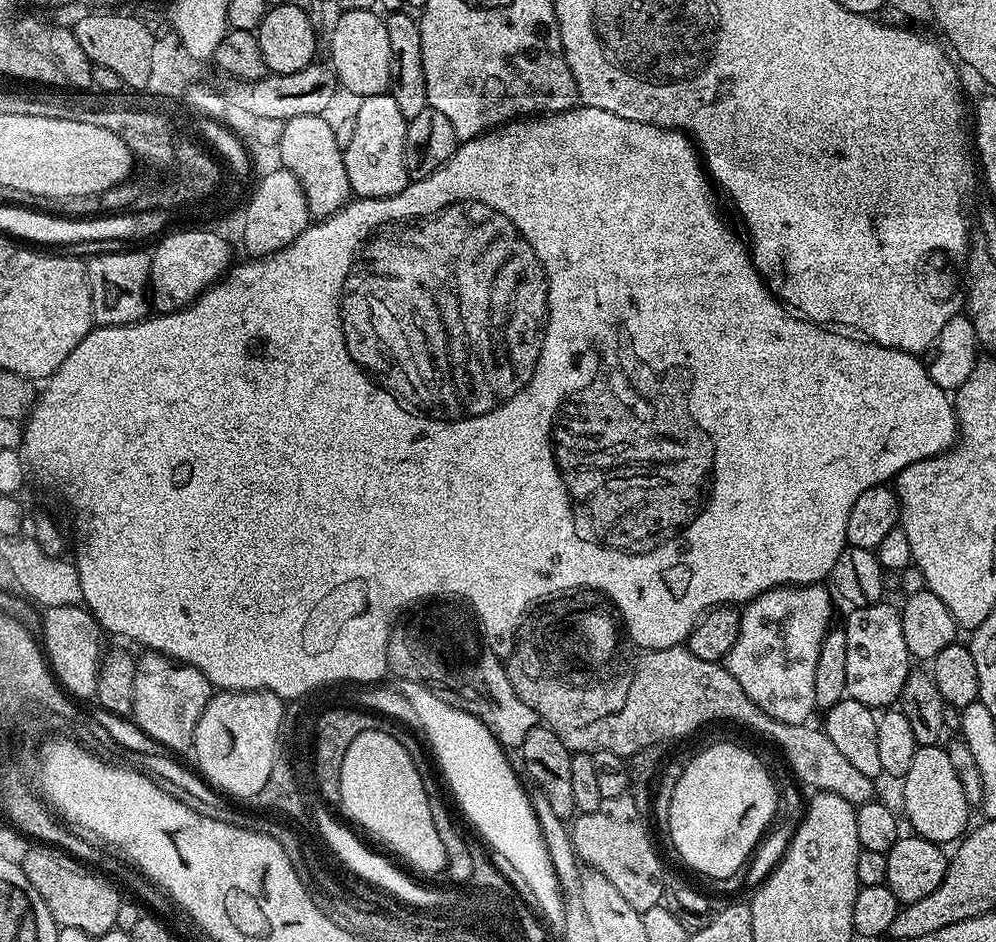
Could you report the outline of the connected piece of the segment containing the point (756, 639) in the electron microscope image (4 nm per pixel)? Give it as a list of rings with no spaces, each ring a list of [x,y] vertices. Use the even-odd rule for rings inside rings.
[[[823,583],[766,590],[743,605],[738,640],[726,657],[728,673],[746,690],[746,698],[784,724],[803,724],[816,708],[814,670],[822,638],[833,627],[834,596]]]

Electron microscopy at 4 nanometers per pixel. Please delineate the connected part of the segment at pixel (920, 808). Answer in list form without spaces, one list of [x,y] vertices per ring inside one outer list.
[[[926,744],[917,747],[910,770],[902,777],[904,784],[904,808],[908,811],[911,831],[924,840],[933,840],[941,846],[951,845],[965,835],[970,805],[966,794],[962,794],[962,782],[950,762],[947,747]]]

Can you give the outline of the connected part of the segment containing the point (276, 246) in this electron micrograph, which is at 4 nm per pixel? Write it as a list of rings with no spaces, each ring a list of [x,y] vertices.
[[[283,167],[261,177],[244,211],[246,227],[242,248],[254,258],[263,258],[280,252],[292,244],[308,228],[312,217],[306,204],[305,191],[293,172]]]

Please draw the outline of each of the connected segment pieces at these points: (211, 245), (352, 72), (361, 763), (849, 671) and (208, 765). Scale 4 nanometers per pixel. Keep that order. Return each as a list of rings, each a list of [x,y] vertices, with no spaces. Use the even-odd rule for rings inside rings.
[[[207,227],[171,232],[161,235],[155,241],[156,249],[151,249],[150,252],[150,300],[157,313],[174,312],[177,308],[191,304],[212,287],[233,263],[233,249]]]
[[[350,10],[340,12],[337,17],[328,48],[332,51],[330,67],[336,74],[339,87],[353,92],[356,98],[388,92],[392,83],[392,59],[385,17],[376,10]]]
[[[370,729],[350,742],[342,758],[339,807],[357,829],[368,831],[377,845],[396,848],[396,853],[408,856],[416,868],[440,868],[440,860],[448,860],[418,767],[399,735]]]
[[[887,602],[854,608],[847,613],[848,621],[842,624],[846,634],[846,693],[851,699],[862,702],[867,708],[884,710],[895,705],[902,694],[902,686],[910,671],[910,657],[906,638],[902,638],[902,622],[899,611]]]
[[[217,691],[202,710],[192,739],[191,751],[196,752],[199,775],[228,798],[256,792],[268,777],[268,768],[272,768],[276,724],[286,724],[284,708],[285,701],[273,692]]]

